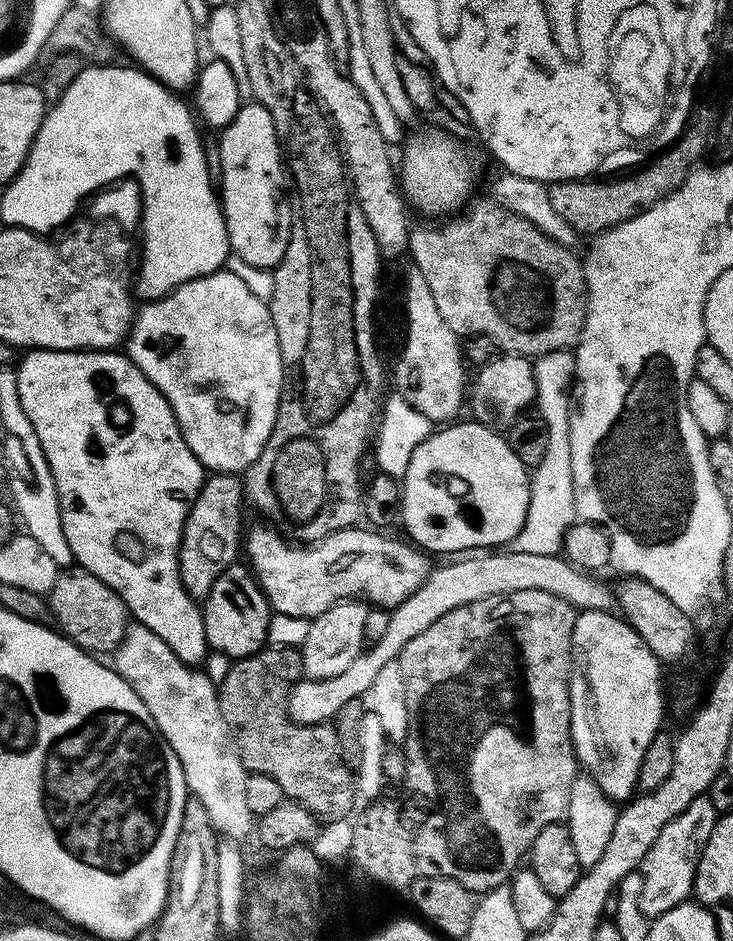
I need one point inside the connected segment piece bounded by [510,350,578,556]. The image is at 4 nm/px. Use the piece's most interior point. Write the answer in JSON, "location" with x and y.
{"location":[552,509]}

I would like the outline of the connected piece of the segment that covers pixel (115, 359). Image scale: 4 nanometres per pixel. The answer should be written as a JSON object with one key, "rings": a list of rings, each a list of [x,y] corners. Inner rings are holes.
{"rings":[[[34,348],[21,356],[20,365],[18,360],[14,368],[18,398],[38,434],[42,454],[46,454],[60,503],[62,534],[70,542],[73,561],[90,570],[94,578],[102,578],[124,599],[131,619],[158,634],[182,662],[203,665],[210,651],[204,613],[182,586],[180,539],[190,506],[205,482],[206,469],[186,446],[170,402],[120,350],[52,352]]]}

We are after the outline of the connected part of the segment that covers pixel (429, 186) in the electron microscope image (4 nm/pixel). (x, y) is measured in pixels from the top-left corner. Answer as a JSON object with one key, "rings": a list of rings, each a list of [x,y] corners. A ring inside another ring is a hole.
{"rings":[[[440,128],[416,132],[406,140],[403,141],[404,157],[398,160],[398,179],[407,203],[415,211],[417,208],[425,212],[428,218],[459,213],[469,203],[468,195],[472,192],[472,164],[464,154],[463,146]]]}

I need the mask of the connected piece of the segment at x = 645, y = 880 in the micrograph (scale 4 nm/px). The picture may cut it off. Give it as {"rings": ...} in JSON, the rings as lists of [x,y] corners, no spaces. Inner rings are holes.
{"rings":[[[705,794],[694,798],[678,818],[662,826],[662,834],[658,834],[638,869],[642,874],[640,909],[644,916],[655,918],[666,914],[666,910],[674,910],[674,906],[685,903],[693,895],[698,858],[706,846],[706,838],[710,838],[710,830],[714,830],[717,815],[716,807]]]}

